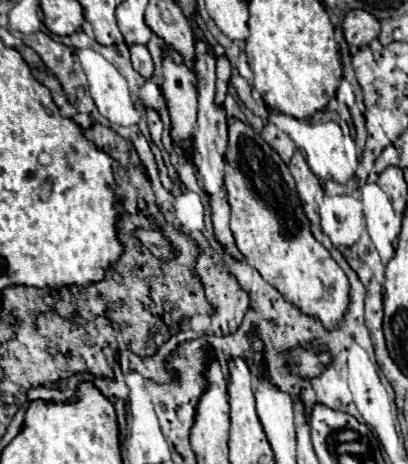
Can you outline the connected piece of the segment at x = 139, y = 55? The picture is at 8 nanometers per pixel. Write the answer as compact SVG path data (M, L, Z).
M131 45L129 51L131 51L131 61L133 61L135 71L139 75L143 75L145 79L151 79L155 69L153 69L153 59L151 59L147 47L145 45Z

